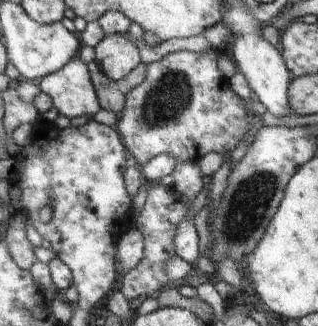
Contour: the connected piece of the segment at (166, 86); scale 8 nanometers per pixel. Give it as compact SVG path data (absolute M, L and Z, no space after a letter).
M214 49L204 54L178 51L148 65L144 83L129 93L127 107L117 123L132 161L144 167L158 155L173 154L179 163L199 162L209 152L231 153L248 133L246 109L228 81L222 79L217 67L218 54Z

